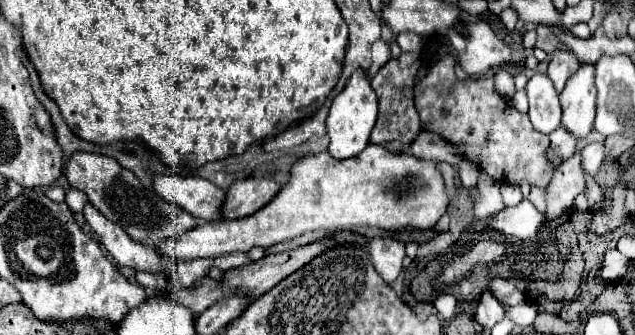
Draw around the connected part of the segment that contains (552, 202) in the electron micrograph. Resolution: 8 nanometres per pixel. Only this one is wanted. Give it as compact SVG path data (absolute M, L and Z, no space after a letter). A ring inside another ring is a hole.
M573 155L567 163L563 163L561 171L555 171L549 193L547 193L547 219L559 217L563 211L567 211L573 205L573 199L583 193L585 189L585 177L581 171L581 159L579 155Z

